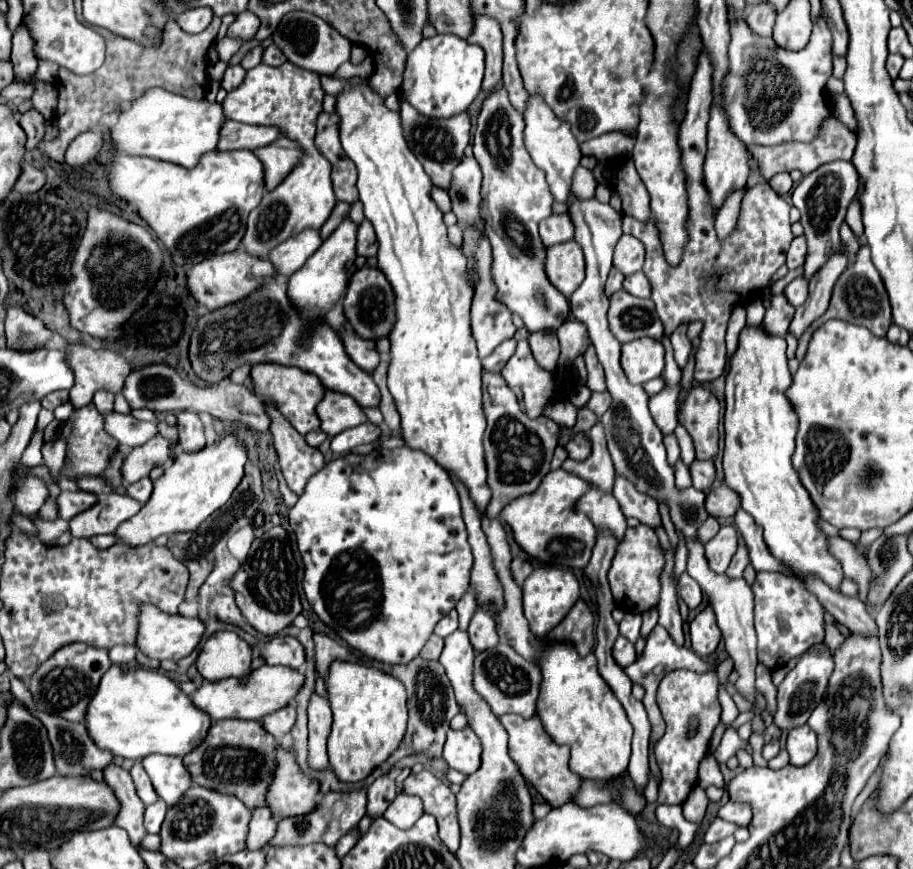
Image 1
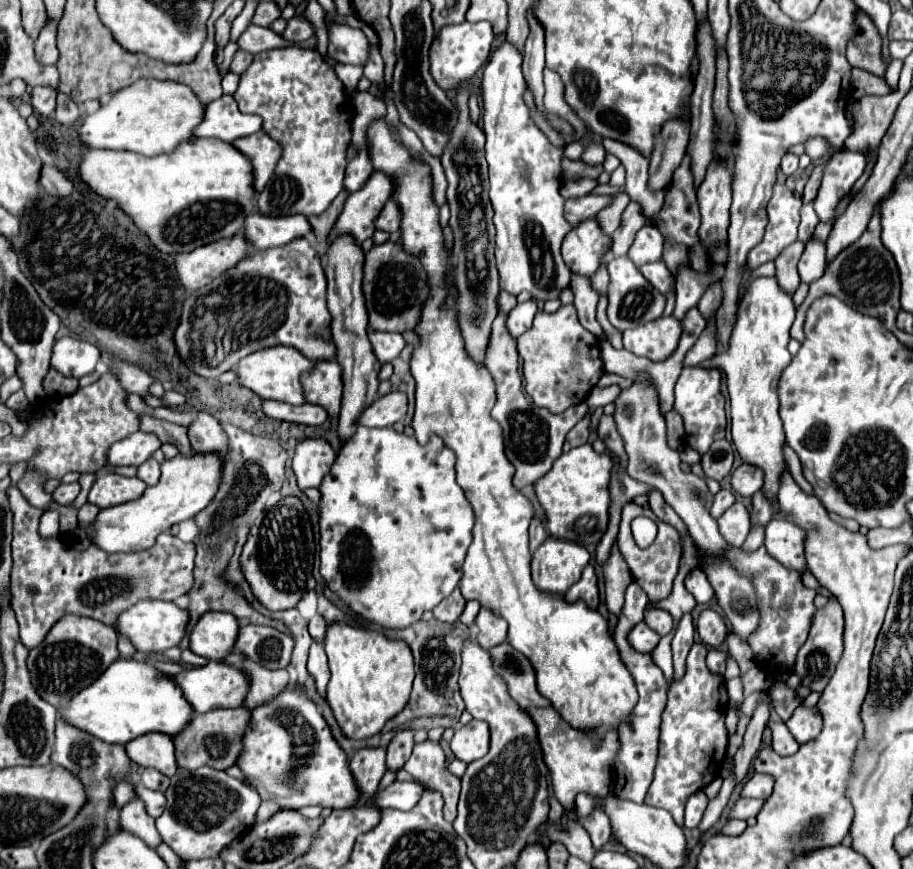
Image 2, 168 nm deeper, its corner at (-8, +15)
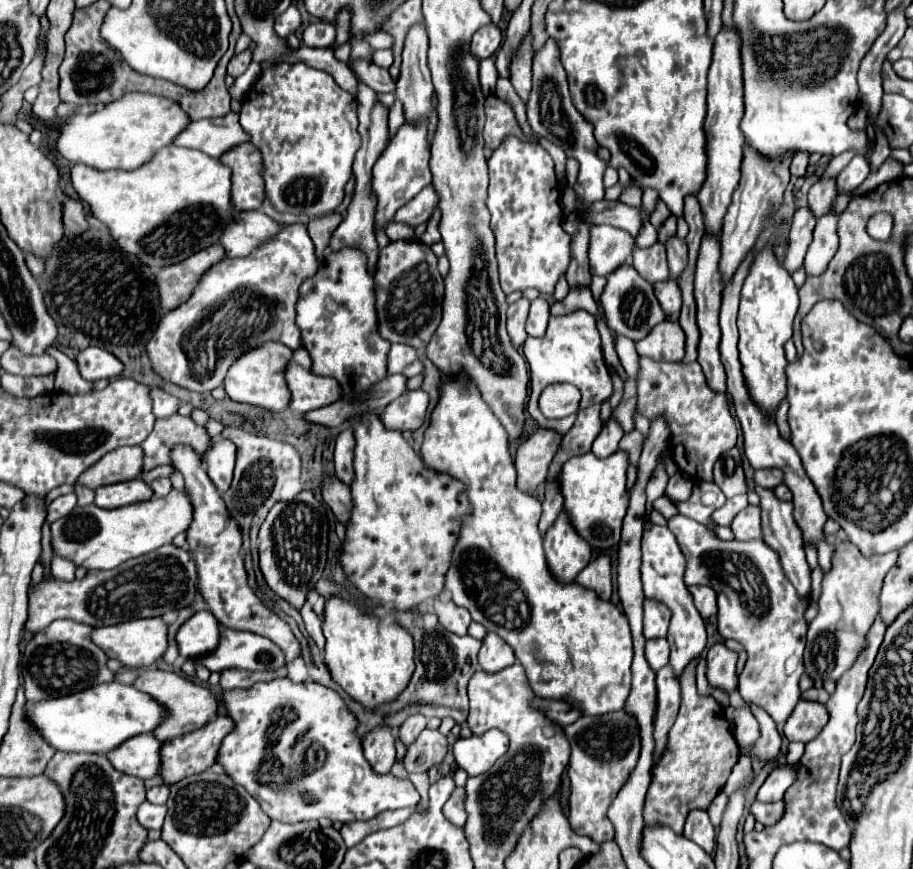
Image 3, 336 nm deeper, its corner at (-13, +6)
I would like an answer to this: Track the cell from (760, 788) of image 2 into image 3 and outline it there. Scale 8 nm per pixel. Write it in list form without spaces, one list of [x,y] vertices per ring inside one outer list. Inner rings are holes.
[[[788,766],[774,768],[768,774],[766,782],[760,786],[756,800],[760,800],[760,802],[778,802],[778,800],[782,800],[784,792],[788,790],[788,786],[792,782],[794,782],[794,770],[790,770]]]

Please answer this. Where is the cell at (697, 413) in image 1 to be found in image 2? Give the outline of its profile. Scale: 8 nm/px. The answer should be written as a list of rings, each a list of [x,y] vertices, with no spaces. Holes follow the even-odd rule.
[[[685,367],[681,371],[679,383],[675,385],[675,405],[673,409],[683,417],[685,439],[683,443],[695,449],[699,455],[707,453],[713,441],[725,437],[727,417],[725,417],[725,399],[721,395],[721,373],[719,369],[703,367]]]

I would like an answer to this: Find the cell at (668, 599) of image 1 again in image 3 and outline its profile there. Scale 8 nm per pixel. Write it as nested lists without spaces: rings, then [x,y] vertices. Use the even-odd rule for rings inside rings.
[[[666,664],[656,672],[656,686],[658,686],[658,714],[654,722],[654,740],[656,740],[656,760],[658,760],[662,750],[666,748],[666,734],[674,724],[682,700],[680,678],[670,664]]]

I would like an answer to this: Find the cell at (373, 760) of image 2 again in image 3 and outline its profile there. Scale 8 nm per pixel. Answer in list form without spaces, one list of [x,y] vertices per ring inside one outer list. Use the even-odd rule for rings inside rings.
[[[374,728],[364,736],[364,756],[376,774],[388,774],[396,760],[396,746],[390,728]]]

